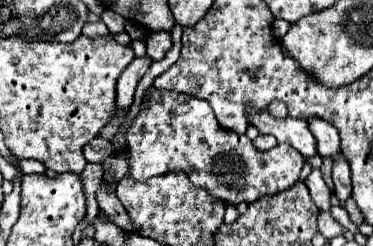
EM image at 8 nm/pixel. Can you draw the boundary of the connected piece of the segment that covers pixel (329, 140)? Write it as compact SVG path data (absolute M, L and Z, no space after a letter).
M309 117L309 129L317 139L317 153L321 157L335 157L339 153L339 133L329 121Z

